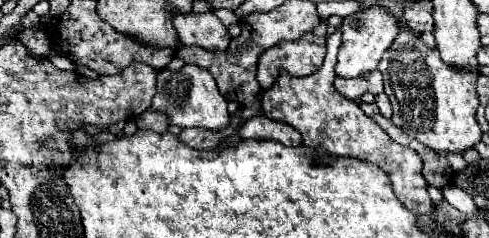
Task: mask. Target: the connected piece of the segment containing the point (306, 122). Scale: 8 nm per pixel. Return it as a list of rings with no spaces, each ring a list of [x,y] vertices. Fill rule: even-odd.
[[[337,26],[337,30],[327,36],[327,56],[323,66],[307,76],[307,78],[293,78],[287,72],[281,74],[275,82],[273,88],[263,90],[261,94],[261,102],[263,102],[263,110],[265,116],[277,122],[285,122],[291,124],[295,130],[301,132],[303,136],[303,144],[309,148],[325,148],[327,156],[351,156],[351,158],[359,158],[363,162],[371,162],[381,166],[381,170],[385,170],[391,178],[395,196],[399,198],[399,202],[415,212],[415,214],[431,214],[433,212],[433,204],[427,192],[427,182],[425,176],[421,174],[421,158],[417,152],[393,142],[375,122],[373,118],[365,116],[363,110],[349,98],[345,98],[343,94],[339,94],[333,88],[333,80],[335,80],[335,62],[337,62],[337,52],[341,46],[341,26]]]

